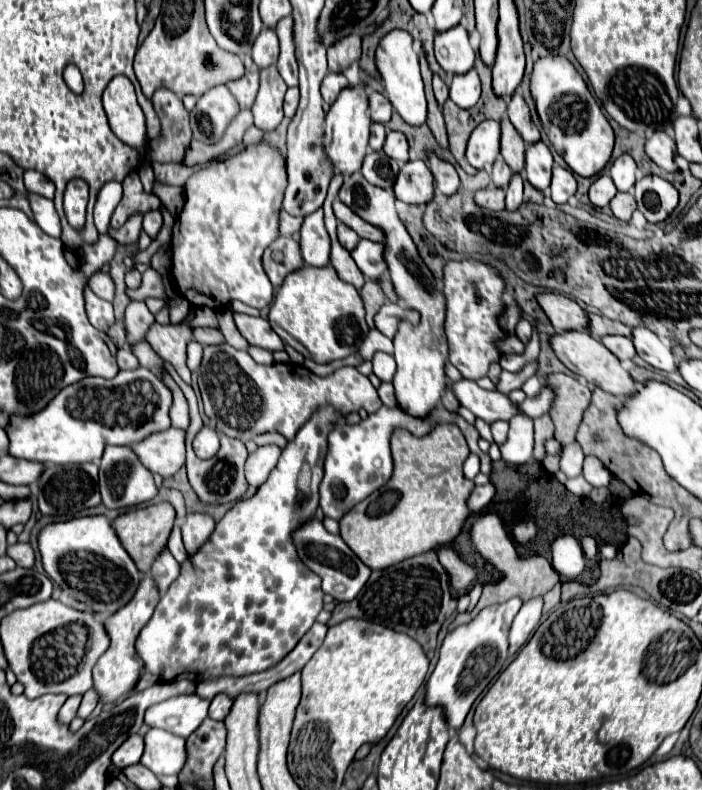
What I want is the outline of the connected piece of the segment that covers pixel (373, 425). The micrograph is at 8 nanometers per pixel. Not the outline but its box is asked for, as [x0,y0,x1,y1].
[320,406,436,520]

